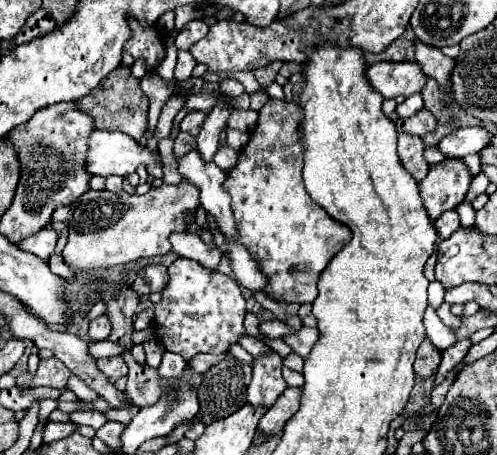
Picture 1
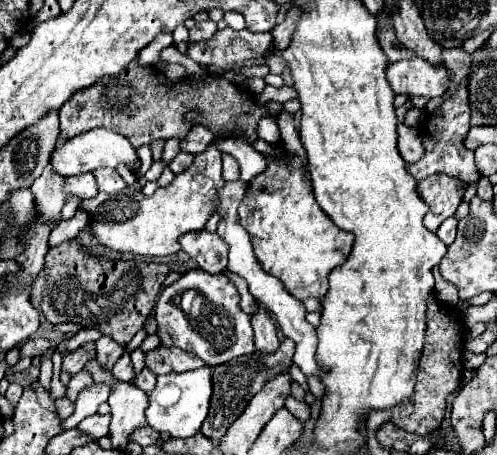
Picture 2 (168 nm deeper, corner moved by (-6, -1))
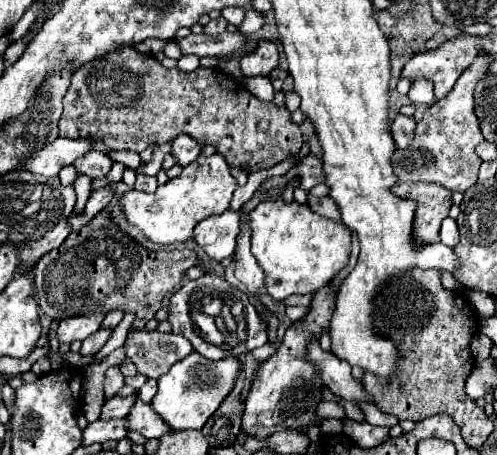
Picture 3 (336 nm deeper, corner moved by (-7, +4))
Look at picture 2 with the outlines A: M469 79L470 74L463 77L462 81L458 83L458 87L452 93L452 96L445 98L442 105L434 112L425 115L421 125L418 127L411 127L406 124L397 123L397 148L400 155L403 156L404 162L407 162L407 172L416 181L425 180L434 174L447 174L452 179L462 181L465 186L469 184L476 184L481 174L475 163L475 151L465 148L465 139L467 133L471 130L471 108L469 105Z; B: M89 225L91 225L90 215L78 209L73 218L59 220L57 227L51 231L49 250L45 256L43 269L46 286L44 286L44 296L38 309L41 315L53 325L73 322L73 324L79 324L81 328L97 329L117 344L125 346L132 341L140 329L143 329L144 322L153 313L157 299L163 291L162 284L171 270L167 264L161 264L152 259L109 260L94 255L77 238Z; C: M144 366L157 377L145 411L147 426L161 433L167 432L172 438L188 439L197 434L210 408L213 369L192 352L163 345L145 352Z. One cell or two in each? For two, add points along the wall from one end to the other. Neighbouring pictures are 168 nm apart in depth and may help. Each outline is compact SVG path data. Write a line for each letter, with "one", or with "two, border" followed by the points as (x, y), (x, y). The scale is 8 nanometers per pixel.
A: two, border (417, 127), (423, 146), (423, 155), (421, 158), (407, 164)
B: two, border (76, 238), (73, 237), (49, 248)
C: two, border (205, 365), (184, 371), (170, 371), (157, 377)

